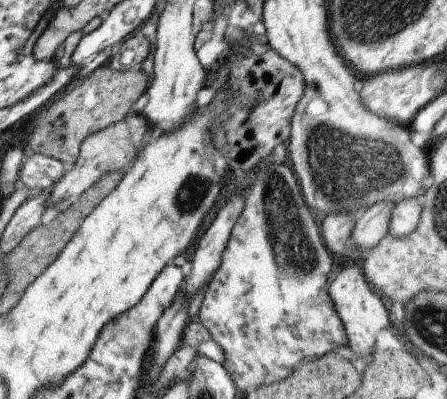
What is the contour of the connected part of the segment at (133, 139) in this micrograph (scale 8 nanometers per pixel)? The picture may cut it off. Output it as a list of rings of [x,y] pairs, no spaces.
[[[129,113],[122,120],[86,136],[79,145],[79,153],[72,168],[65,172],[62,178],[57,180],[49,189],[50,196],[48,196],[46,208],[54,208],[60,200],[66,198],[76,201],[87,188],[90,188],[106,172],[123,171],[126,165],[131,163],[132,150],[136,146],[140,146],[146,130],[148,130],[146,118],[143,118],[140,113]]]

